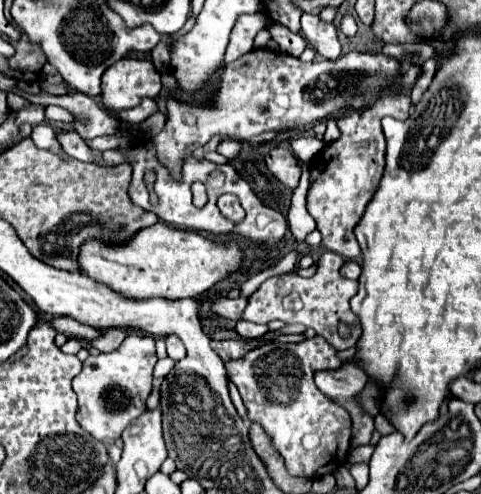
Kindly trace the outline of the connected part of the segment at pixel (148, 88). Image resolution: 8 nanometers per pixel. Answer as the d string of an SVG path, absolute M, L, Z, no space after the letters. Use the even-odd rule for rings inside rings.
M123 57L103 73L101 99L113 113L131 109L143 97L157 97L161 91L161 75L147 59Z

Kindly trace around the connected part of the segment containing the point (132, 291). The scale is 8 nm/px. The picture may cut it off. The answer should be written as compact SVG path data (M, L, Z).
M157 223L151 229L137 233L125 245L109 247L99 241L87 241L79 253L79 265L85 275L109 285L111 289L117 289L127 297L185 299L197 297L219 281L237 273L243 257L243 251L233 239L227 243L217 243L195 231L181 231L165 223Z

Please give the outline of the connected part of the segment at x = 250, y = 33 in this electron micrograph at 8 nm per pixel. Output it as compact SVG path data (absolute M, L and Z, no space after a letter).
M253 13L253 15L239 15L235 21L235 27L231 31L231 41L225 51L224 65L239 59L241 55L249 53L253 49L253 39L255 35L267 27L267 17L263 13Z

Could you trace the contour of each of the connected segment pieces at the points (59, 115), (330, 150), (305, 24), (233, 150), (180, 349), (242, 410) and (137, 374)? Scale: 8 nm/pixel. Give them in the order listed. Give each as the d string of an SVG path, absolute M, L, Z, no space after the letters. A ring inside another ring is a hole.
M53 105L45 109L45 117L47 117L47 121L61 121L61 123L65 123L65 125L73 125L73 123L77 123L77 121L85 123L85 119L73 117L73 113L69 113L67 109L63 109L63 107L53 107Z
M403 93L379 97L369 107L359 111L349 109L343 115L343 119L337 121L341 137L325 145L311 163L307 211L311 213L311 217L317 223L317 229L323 235L323 247L333 253L339 253L343 259L357 259L361 255L353 231L383 177L385 137L381 129L381 119L385 115L391 115L403 121L409 117L409 109L411 109L411 97Z
M303 15L301 17L301 31L309 45L323 57L323 59L337 59L341 55L341 43L337 39L335 23L323 21L319 15Z
M223 141L219 147L217 147L217 153L221 153L223 157L227 157L227 159L235 159L235 157L239 157L239 153L241 153L241 143L237 143L237 141Z
M167 335L165 343L167 343L167 355L171 359L179 361L179 359L185 357L185 347L183 347L183 343L181 343L181 339L177 335Z
M228 381L228 387L230 392L230 397L233 401L233 404L235 405L235 408L237 409L237 412L241 417L246 417L247 410L243 403L243 400L241 399L238 389L231 381Z
M137 333L127 335L117 351L87 357L83 363L83 371L73 379L73 391L79 399L79 425L99 441L119 439L123 429L147 409L145 399L151 393L155 363L155 339Z

